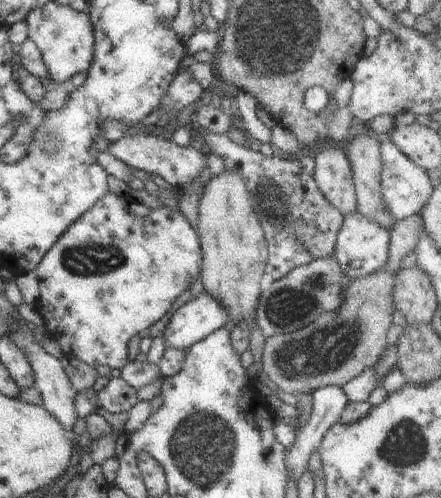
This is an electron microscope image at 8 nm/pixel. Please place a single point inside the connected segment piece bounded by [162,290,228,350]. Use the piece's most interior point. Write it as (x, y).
(202, 315)

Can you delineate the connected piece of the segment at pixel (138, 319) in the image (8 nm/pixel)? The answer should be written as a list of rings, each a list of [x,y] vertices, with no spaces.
[[[108,193],[104,198],[98,200],[91,209],[88,209],[88,212],[80,216],[76,222],[72,222],[66,228],[66,232],[60,236],[56,244],[52,245],[52,248],[49,248],[38,263],[34,274],[36,274],[39,284],[39,303],[42,308],[39,313],[43,317],[44,326],[49,336],[59,341],[59,344],[66,349],[68,356],[75,356],[78,360],[93,367],[104,364],[104,366],[109,366],[111,369],[121,369],[130,362],[130,356],[127,353],[127,344],[130,338],[136,336],[141,330],[150,328],[158,320],[162,320],[166,316],[166,312],[173,308],[172,304],[176,302],[176,298],[186,292],[188,288],[190,289],[190,284],[201,274],[202,262],[203,252],[197,229],[188,222],[181,212],[166,205],[152,209],[140,204],[133,198],[116,198],[114,194]]]

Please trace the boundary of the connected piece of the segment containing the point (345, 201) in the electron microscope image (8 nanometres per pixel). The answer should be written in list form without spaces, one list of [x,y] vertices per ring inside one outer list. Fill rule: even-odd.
[[[342,145],[331,147],[314,154],[314,180],[322,196],[342,214],[343,217],[356,212],[357,198],[353,184],[350,161]]]

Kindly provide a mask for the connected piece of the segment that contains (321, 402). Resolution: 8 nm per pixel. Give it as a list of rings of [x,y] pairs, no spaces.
[[[339,386],[322,387],[312,395],[312,414],[301,428],[296,427],[295,441],[285,450],[287,472],[297,481],[309,468],[310,454],[318,450],[326,431],[339,422],[341,412],[349,402]]]

